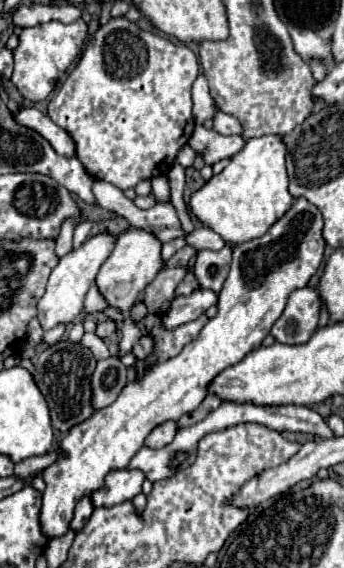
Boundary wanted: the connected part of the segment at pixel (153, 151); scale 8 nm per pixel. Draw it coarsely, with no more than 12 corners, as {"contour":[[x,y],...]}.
{"contour":[[114,17],[48,117],[90,177],[166,175],[198,59]]}

